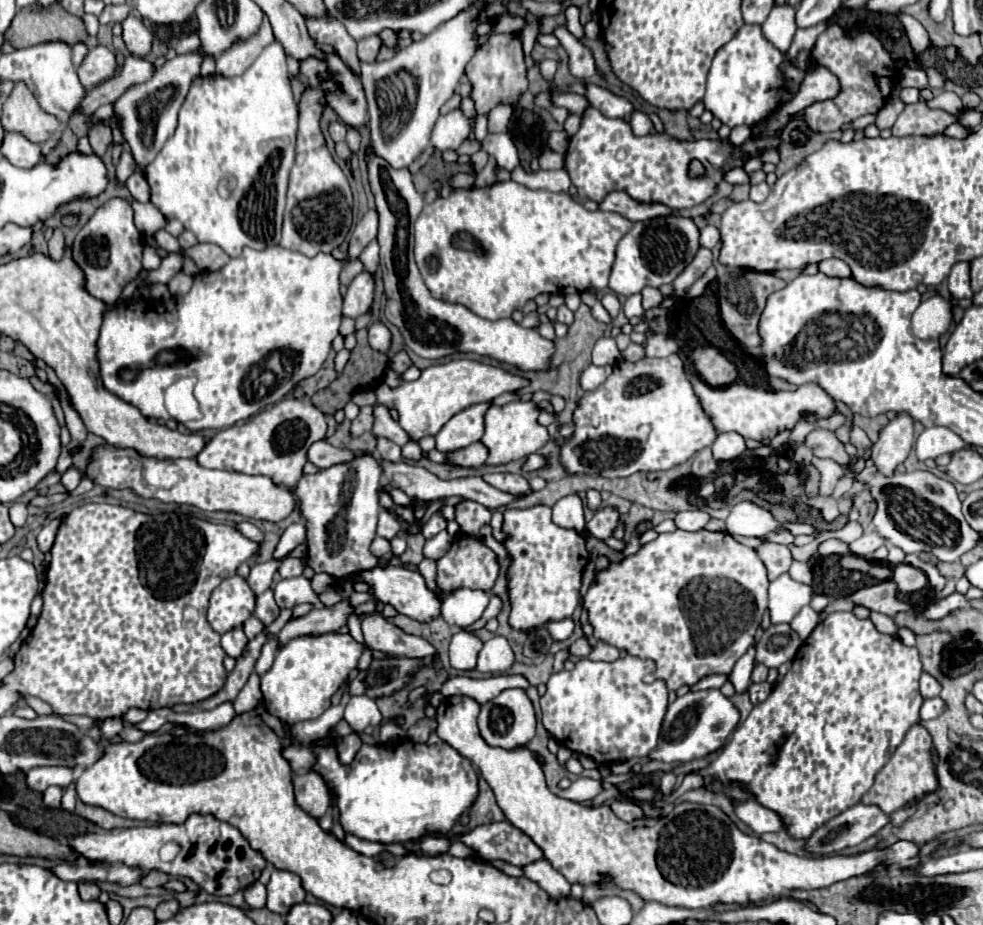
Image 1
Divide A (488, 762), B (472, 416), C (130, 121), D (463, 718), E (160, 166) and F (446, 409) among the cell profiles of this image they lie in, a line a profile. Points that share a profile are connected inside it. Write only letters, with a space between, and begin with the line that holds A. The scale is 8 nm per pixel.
A D
B
C
E
F

